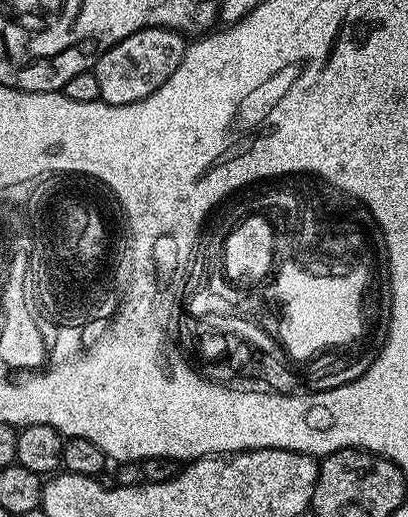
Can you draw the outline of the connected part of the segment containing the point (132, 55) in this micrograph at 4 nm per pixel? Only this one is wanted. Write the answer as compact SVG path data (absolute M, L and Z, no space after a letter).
M147 26L137 30L131 36L119 40L97 60L95 73L99 80L100 101L112 106L135 104L151 92L155 92L179 68L185 55L186 39L180 38L178 31L164 26Z

